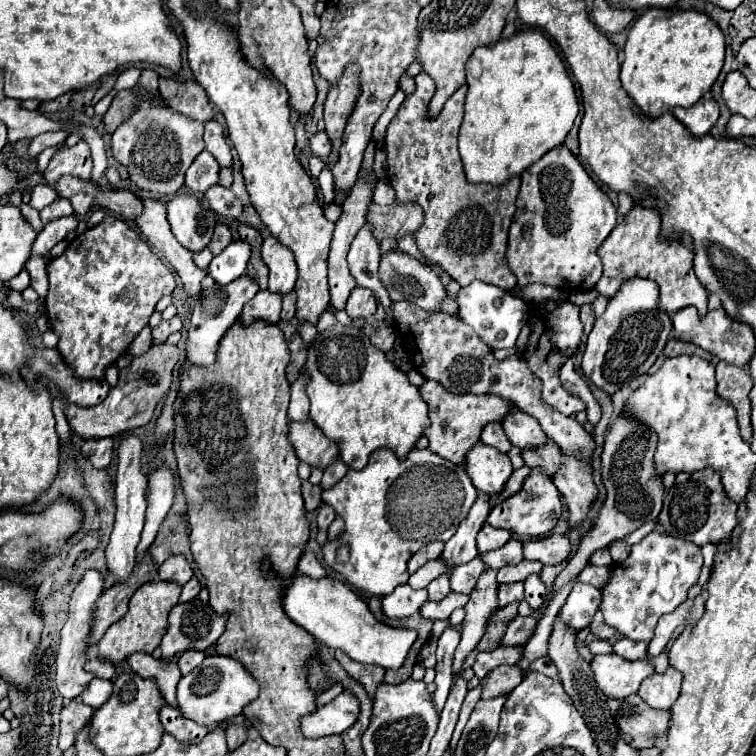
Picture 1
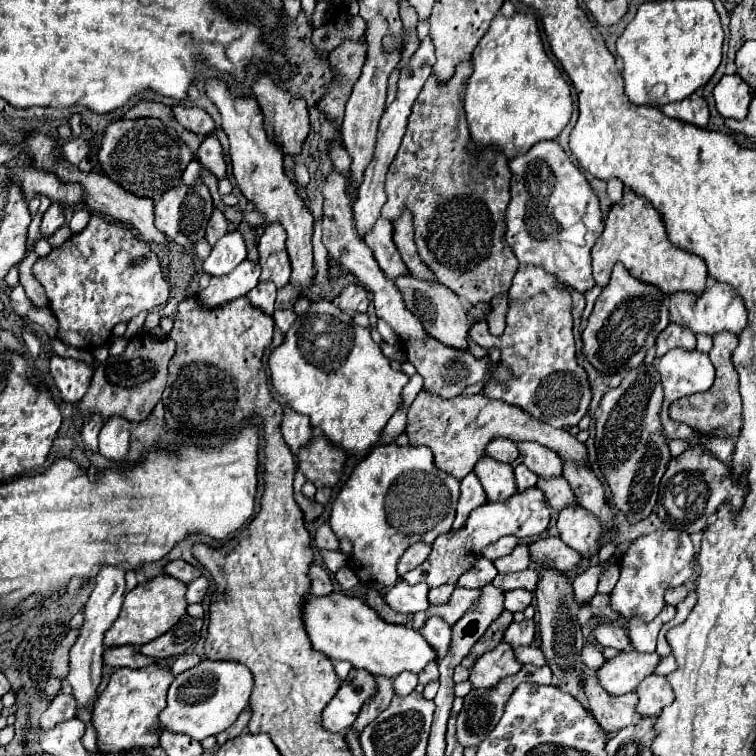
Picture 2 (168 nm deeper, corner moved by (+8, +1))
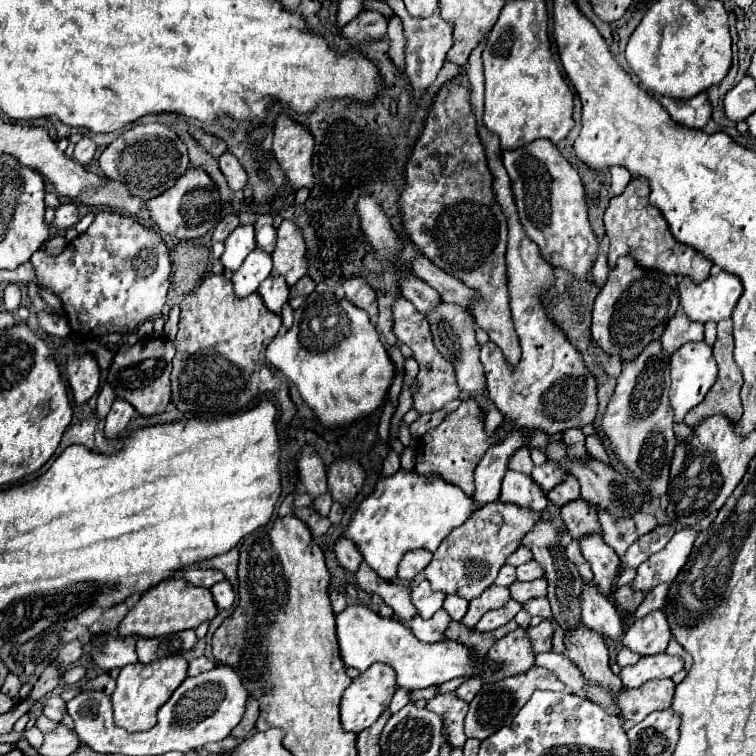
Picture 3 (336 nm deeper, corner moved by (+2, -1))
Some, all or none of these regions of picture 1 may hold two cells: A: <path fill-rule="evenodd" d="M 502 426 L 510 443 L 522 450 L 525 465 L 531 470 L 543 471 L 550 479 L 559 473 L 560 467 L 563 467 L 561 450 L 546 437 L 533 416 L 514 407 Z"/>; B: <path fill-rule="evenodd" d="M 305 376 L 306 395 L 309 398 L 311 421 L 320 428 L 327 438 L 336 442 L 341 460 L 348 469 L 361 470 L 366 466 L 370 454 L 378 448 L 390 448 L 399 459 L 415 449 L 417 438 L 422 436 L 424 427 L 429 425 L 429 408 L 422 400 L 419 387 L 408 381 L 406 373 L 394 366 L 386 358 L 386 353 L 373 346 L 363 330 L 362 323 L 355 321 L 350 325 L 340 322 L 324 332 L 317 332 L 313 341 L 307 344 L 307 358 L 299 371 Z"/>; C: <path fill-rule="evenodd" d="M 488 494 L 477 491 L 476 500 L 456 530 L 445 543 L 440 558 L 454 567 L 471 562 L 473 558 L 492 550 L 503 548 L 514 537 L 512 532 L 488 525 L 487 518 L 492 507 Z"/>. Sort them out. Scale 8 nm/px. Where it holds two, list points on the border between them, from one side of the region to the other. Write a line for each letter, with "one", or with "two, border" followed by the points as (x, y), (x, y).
A: two, border (548, 439), (545, 444), (537, 448), (527, 448), (522, 451)
B: one
C: two, border (486, 522), (476, 536), (476, 547), (479, 554)

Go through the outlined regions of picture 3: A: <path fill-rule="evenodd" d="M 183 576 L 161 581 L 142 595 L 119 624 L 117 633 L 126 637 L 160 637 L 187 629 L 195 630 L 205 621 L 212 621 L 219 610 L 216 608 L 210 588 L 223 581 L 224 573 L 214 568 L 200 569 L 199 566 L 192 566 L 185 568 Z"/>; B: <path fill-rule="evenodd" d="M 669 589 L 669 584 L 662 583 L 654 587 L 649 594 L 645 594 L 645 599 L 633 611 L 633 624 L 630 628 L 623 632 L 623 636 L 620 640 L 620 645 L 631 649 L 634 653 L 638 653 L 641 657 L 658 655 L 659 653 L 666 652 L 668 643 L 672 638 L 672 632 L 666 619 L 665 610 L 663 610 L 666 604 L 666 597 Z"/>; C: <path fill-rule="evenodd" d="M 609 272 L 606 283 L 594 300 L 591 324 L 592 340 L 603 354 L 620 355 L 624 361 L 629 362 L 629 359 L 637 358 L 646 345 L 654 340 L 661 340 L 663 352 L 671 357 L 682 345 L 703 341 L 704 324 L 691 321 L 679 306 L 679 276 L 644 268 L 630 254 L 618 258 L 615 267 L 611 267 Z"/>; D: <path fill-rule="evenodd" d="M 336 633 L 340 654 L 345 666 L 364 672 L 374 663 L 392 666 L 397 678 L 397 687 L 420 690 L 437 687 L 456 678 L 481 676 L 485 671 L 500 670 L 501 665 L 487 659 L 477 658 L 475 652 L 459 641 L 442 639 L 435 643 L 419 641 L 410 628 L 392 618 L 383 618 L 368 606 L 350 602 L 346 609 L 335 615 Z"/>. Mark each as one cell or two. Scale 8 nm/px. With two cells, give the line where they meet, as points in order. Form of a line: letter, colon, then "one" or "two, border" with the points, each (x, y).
A: two, border (183, 578), (196, 586), (209, 588)
B: two, border (662, 609), (652, 610), (635, 619)
C: two, border (679, 306), (665, 324), (661, 339)
D: one

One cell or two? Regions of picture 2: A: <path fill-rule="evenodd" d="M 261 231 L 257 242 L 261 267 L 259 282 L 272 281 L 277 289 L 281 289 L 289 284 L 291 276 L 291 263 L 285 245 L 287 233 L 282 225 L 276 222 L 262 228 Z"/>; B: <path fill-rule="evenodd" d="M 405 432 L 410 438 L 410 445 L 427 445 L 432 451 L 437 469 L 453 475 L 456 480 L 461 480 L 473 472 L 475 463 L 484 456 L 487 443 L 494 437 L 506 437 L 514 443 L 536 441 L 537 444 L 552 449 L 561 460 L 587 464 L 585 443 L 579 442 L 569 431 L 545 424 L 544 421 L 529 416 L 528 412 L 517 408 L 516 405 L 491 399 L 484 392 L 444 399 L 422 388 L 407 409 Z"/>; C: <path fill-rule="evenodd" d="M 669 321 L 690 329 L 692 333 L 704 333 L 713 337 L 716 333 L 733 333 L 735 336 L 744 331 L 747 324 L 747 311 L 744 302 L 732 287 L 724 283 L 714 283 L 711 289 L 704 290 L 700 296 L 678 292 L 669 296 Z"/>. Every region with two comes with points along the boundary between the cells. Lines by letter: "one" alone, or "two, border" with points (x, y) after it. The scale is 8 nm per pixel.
A: one
B: one
C: one

